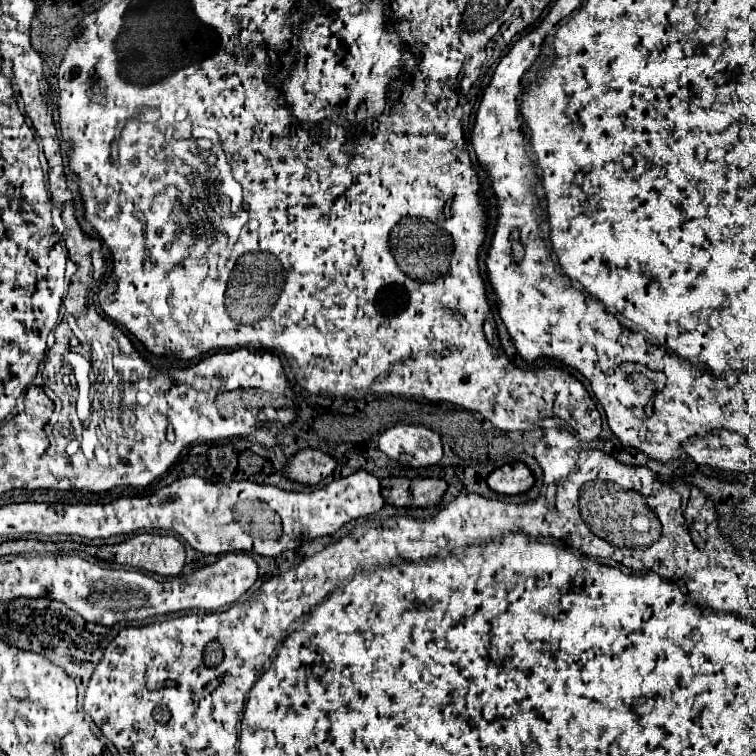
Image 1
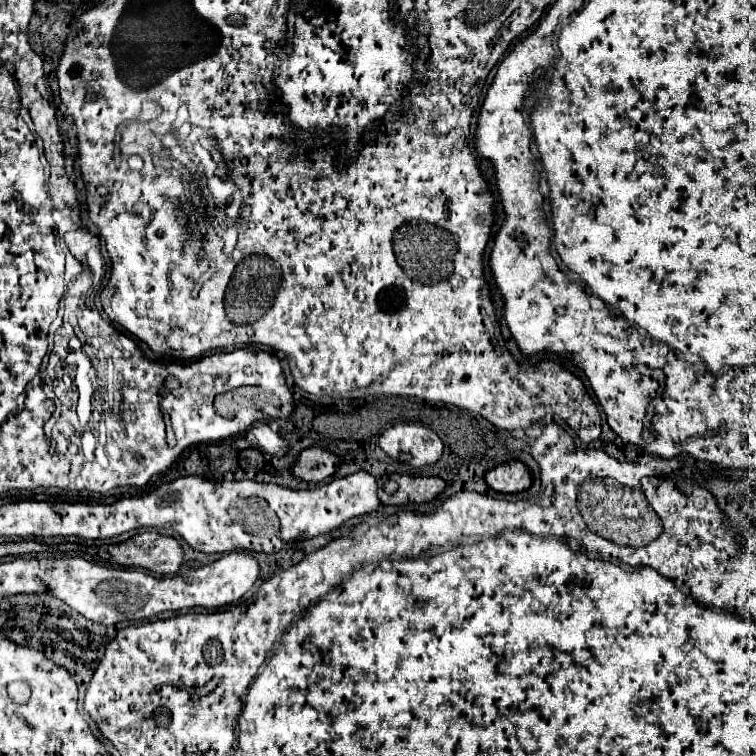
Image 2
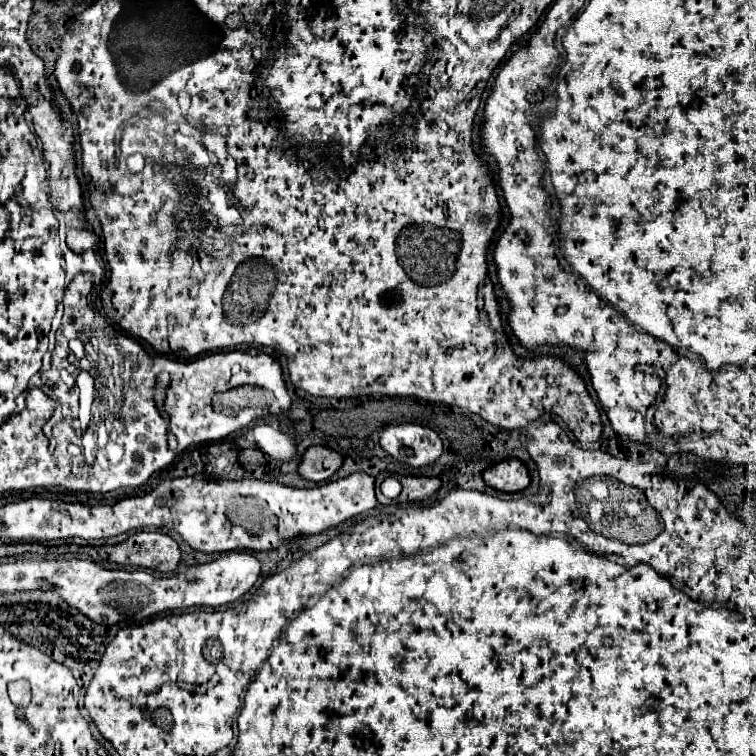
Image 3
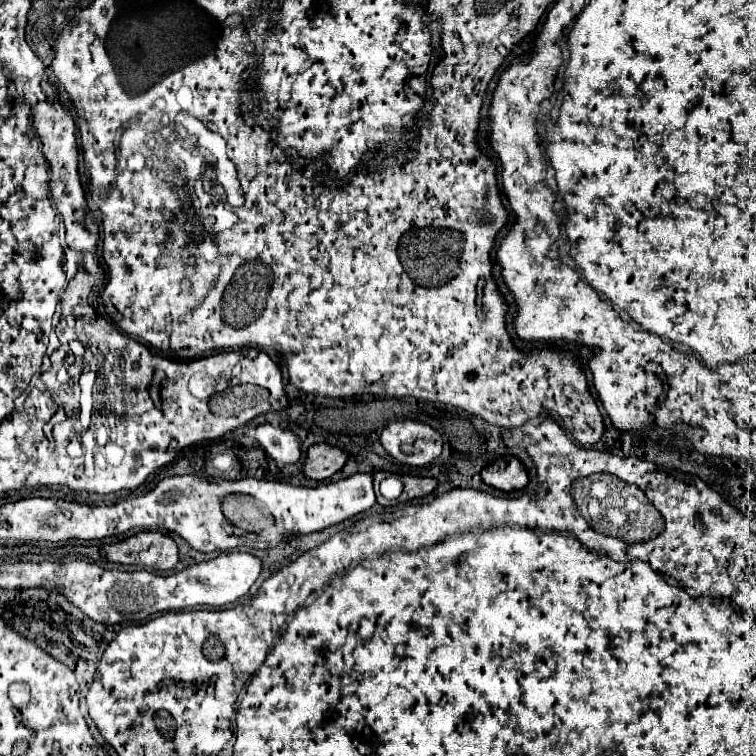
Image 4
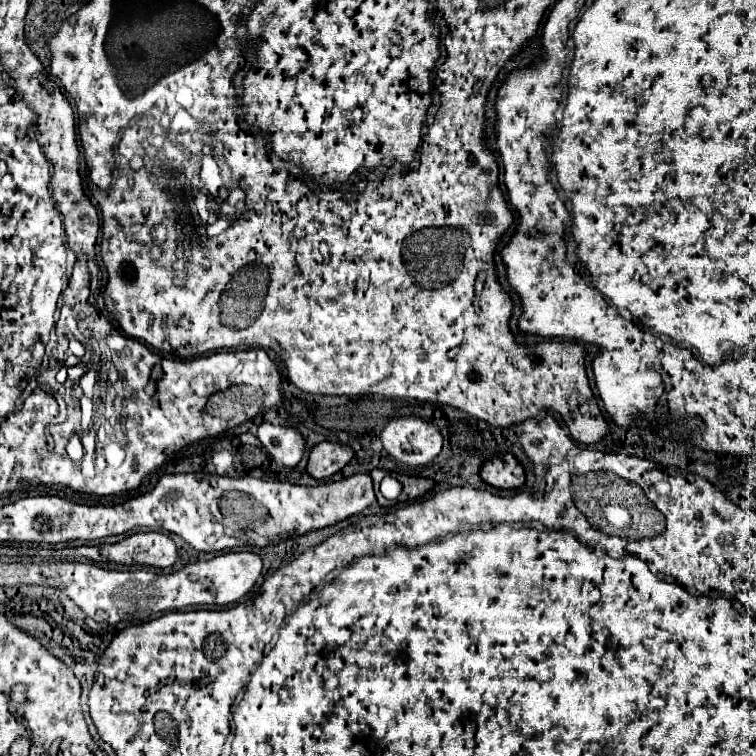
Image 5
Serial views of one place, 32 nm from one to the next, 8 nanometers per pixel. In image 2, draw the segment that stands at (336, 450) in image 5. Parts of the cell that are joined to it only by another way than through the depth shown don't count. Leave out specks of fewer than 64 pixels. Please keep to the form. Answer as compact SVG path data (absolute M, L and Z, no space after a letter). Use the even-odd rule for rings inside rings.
M306 448L300 452L296 464L292 466L292 476L304 482L322 482L334 474L338 458L322 448Z

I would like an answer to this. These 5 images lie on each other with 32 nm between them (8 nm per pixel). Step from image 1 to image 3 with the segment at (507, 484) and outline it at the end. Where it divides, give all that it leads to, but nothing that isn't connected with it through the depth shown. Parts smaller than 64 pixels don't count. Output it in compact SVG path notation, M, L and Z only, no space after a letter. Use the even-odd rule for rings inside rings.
M516 458L502 460L500 464L488 468L482 478L488 486L492 486L494 490L500 490L500 492L520 492L520 490L528 488L528 484L530 484L526 466Z

